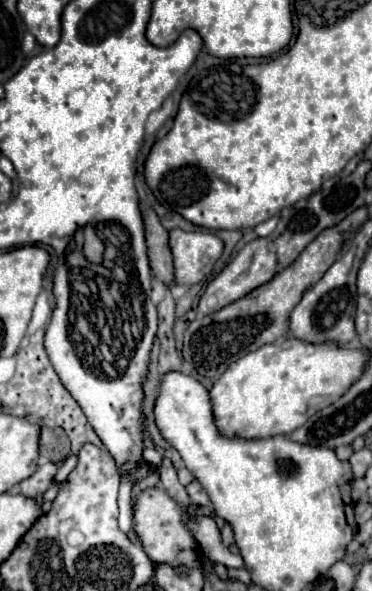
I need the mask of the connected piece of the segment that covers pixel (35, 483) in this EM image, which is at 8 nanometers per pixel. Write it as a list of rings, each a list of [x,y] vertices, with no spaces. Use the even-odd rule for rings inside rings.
[[[54,463],[40,465],[32,477],[28,477],[28,479],[24,479],[20,483],[20,493],[24,497],[30,497],[30,499],[42,497],[42,493],[52,485],[54,473],[56,473],[56,465]]]

